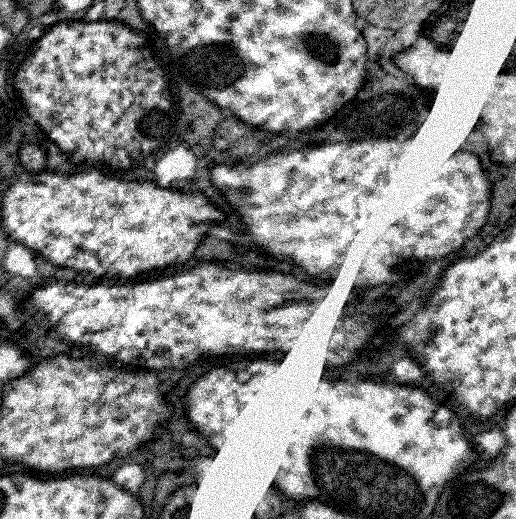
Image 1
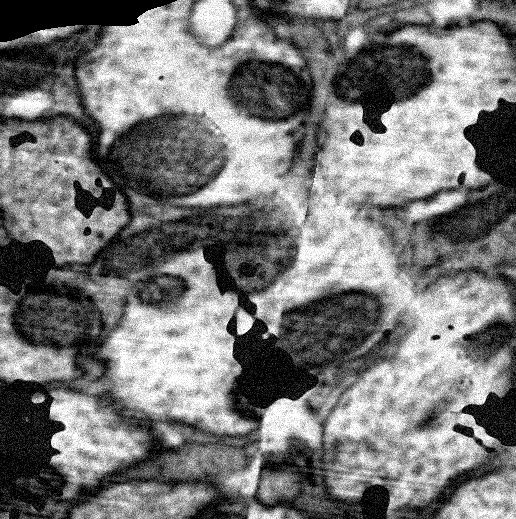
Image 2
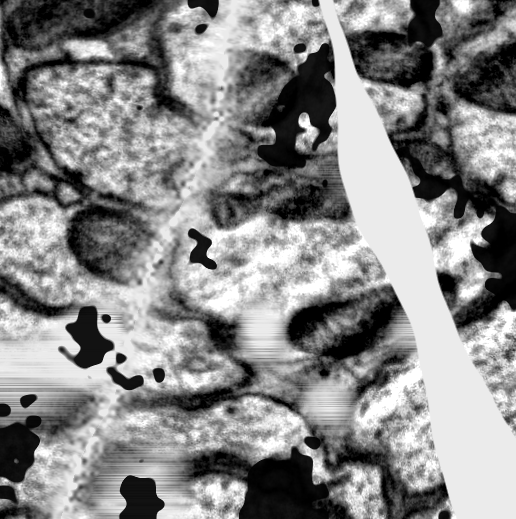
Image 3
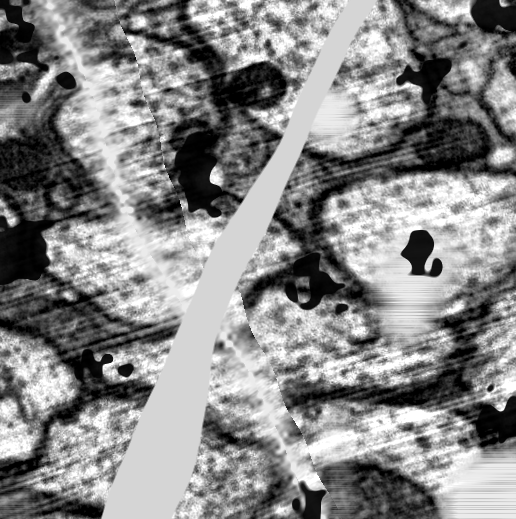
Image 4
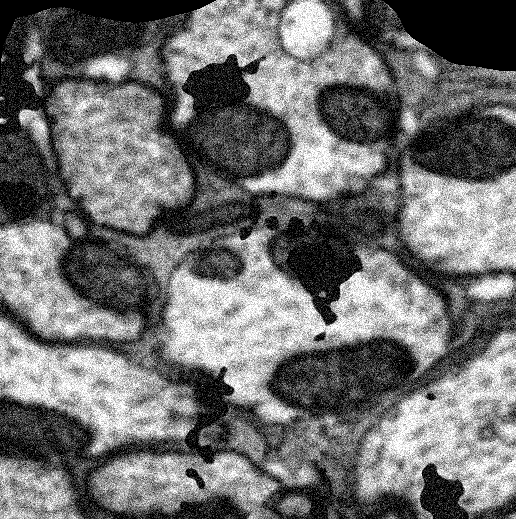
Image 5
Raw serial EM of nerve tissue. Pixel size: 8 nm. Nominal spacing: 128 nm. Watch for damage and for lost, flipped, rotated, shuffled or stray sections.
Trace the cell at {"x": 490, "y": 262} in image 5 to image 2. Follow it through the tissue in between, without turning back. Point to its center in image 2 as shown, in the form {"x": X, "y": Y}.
{"x": 431, "y": 109}

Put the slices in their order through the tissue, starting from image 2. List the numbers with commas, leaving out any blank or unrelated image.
2, 5, 3, 1, 4

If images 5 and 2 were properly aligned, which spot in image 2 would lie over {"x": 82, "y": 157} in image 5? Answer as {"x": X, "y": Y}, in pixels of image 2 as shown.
{"x": 27, "y": 202}

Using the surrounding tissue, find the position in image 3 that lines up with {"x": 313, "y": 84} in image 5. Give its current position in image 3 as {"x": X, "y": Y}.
{"x": 316, "y": 26}

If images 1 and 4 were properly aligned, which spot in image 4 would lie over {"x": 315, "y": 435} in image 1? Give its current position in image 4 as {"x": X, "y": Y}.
{"x": 324, "y": 447}

